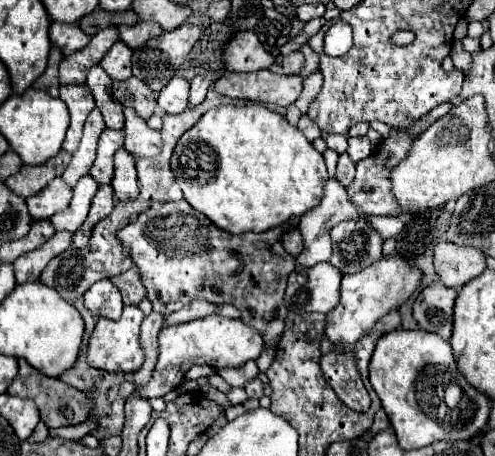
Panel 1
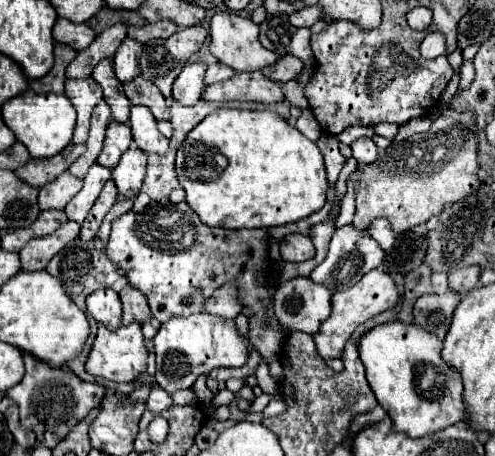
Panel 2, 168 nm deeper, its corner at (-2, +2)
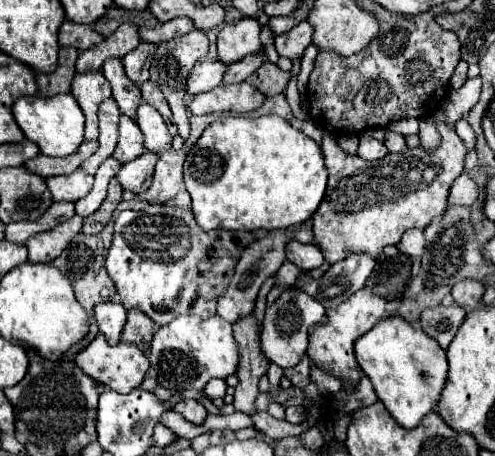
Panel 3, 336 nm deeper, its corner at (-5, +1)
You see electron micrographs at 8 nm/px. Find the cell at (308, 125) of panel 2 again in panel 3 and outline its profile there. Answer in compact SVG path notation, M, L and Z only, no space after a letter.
M443 108L433 118L441 134L437 150L425 150L423 146L405 148L399 154L389 152L375 162L345 154L331 134L323 134L321 152L329 170L329 182L325 198L313 216L313 232L315 244L327 262L333 264L351 252L369 252L377 258L385 246L399 244L409 228L425 228L435 216L447 210L449 188L463 174L467 148L455 128L447 124Z

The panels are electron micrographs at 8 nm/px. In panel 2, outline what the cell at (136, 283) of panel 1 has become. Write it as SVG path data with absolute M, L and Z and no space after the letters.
M126 285L126 289L120 293L120 301L124 307L124 315L122 315L124 325L130 325L132 321L138 321L142 325L144 321L150 319L150 309L146 303L146 297L140 295L140 291L136 291L134 287Z

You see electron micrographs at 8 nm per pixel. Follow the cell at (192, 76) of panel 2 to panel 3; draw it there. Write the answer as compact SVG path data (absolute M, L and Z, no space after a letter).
M213 60L197 62L191 68L189 76L187 76L187 94L195 96L199 92L209 92L215 86L219 86L221 80L223 80L223 70L225 68L227 66L223 62L219 62L219 60L215 60L215 62Z

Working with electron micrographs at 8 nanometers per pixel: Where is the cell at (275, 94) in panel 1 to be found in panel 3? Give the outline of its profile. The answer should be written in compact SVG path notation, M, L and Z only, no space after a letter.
M251 82L239 84L221 84L211 92L203 92L193 96L191 112L193 114L209 114L209 112L251 112L265 102L265 94L255 90Z

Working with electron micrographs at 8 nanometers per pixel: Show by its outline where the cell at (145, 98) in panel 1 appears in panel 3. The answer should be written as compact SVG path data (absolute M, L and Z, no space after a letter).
M147 80L147 82L141 84L141 96L143 96L143 102L151 104L151 106L163 116L169 132L175 136L175 134L177 134L177 126L175 126L175 122L173 122L173 116L171 116L171 110L169 110L169 106L167 106L167 100L165 100L163 92L161 92L151 80Z

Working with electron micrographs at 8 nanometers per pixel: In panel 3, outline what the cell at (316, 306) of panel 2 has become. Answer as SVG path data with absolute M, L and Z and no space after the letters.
M287 288L283 294L277 298L275 304L267 306L265 310L265 322L263 322L263 332L261 332L261 350L265 356L279 364L281 368L293 368L301 360L303 352L309 346L309 328L317 324L327 322L327 312L321 302L317 302L313 296L309 296L303 290L297 288Z

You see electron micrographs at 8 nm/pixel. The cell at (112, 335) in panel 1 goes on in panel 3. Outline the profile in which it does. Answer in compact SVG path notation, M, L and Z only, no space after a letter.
M99 334L85 350L81 350L75 356L75 362L77 362L77 366L85 374L89 374L91 378L95 378L95 380L103 382L105 386L109 386L113 390L119 390L119 392L129 392L129 390L137 388L143 382L145 372L151 366L149 360L143 356L143 352L135 344L131 344L131 342L119 342L119 344L111 346L111 344L107 344L107 340L105 340L103 334Z

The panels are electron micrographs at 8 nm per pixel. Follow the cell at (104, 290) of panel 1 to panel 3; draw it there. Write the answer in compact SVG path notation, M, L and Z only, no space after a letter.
M99 302L95 304L95 320L99 326L99 332L107 338L109 344L117 344L121 338L121 330L125 326L127 310L121 306L121 302Z

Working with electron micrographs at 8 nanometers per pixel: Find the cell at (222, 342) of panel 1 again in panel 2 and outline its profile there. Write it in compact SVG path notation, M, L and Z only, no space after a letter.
M210 313L172 317L162 323L154 337L154 349L158 369L156 381L170 395L180 389L190 389L198 375L206 375L218 367L242 367L248 361L248 345L238 335L234 319L224 319Z

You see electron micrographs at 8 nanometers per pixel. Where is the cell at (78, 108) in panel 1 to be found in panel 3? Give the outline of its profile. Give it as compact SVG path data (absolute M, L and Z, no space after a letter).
M97 72L75 74L71 84L71 94L85 114L85 140L97 140L97 108L99 104L111 96L111 86L105 76Z

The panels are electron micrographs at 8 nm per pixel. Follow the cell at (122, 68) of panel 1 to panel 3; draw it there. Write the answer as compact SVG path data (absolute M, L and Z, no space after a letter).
M141 42L135 50L131 50L129 54L123 56L123 66L125 66L125 74L131 82L135 82L137 86L143 80L149 80L149 58L155 52L155 44L147 44Z

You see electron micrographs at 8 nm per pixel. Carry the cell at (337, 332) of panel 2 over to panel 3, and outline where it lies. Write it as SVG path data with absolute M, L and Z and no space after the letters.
M361 288L359 292L351 294L351 298L347 298L345 302L337 304L335 308L329 308L327 310L329 322L311 328L307 356L313 360L313 364L329 368L337 378L359 382L359 370L355 368L357 360L355 360L355 354L353 354L353 344L371 326L375 326L375 322L391 316L391 312L387 310L387 304L389 302L383 296L375 294L371 288Z

